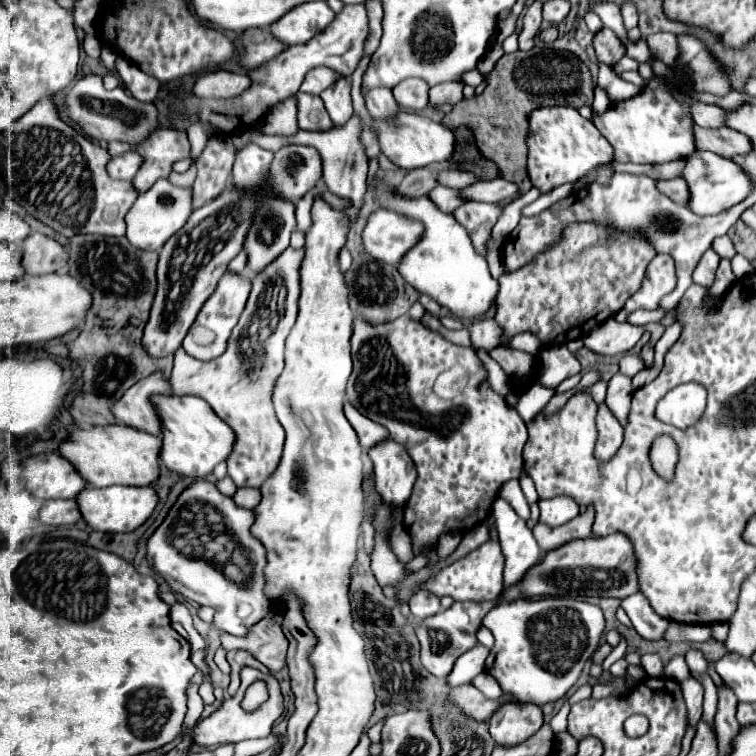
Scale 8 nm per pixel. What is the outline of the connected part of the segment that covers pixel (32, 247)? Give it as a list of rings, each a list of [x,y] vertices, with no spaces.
[[[32,232],[20,246],[22,268],[26,274],[50,274],[66,266],[66,250],[50,236]]]

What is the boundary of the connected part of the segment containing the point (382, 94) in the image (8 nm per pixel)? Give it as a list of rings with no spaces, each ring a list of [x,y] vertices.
[[[384,86],[370,88],[368,92],[364,92],[364,102],[370,116],[374,118],[392,118],[398,112],[398,104],[392,96],[392,90]]]

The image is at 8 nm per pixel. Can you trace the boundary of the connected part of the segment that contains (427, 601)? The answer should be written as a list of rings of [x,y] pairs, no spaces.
[[[418,592],[416,596],[410,598],[410,610],[418,620],[434,616],[434,612],[440,610],[440,598],[434,596],[432,592]]]

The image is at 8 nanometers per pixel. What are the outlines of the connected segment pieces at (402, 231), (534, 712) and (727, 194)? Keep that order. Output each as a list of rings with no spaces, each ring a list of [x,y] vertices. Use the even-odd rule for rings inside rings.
[[[390,210],[372,212],[362,238],[364,248],[376,260],[386,264],[398,264],[410,248],[418,244],[424,234],[424,226],[418,220],[402,216]]]
[[[506,702],[490,716],[490,734],[496,744],[514,746],[536,734],[542,726],[542,710],[530,702]]]
[[[698,150],[692,152],[686,158],[682,178],[688,182],[688,194],[690,194],[688,208],[698,216],[718,214],[738,204],[740,200],[746,198],[746,194],[750,194],[750,178],[746,176],[746,172],[742,172],[742,168],[738,168],[738,164],[730,162],[728,158],[714,156],[712,152],[698,152]]]

